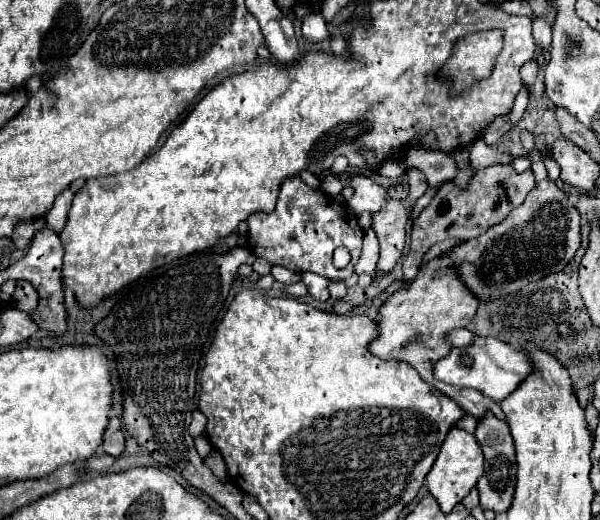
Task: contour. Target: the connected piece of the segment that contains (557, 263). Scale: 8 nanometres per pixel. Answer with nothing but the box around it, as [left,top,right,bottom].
[444,153,580,301]

